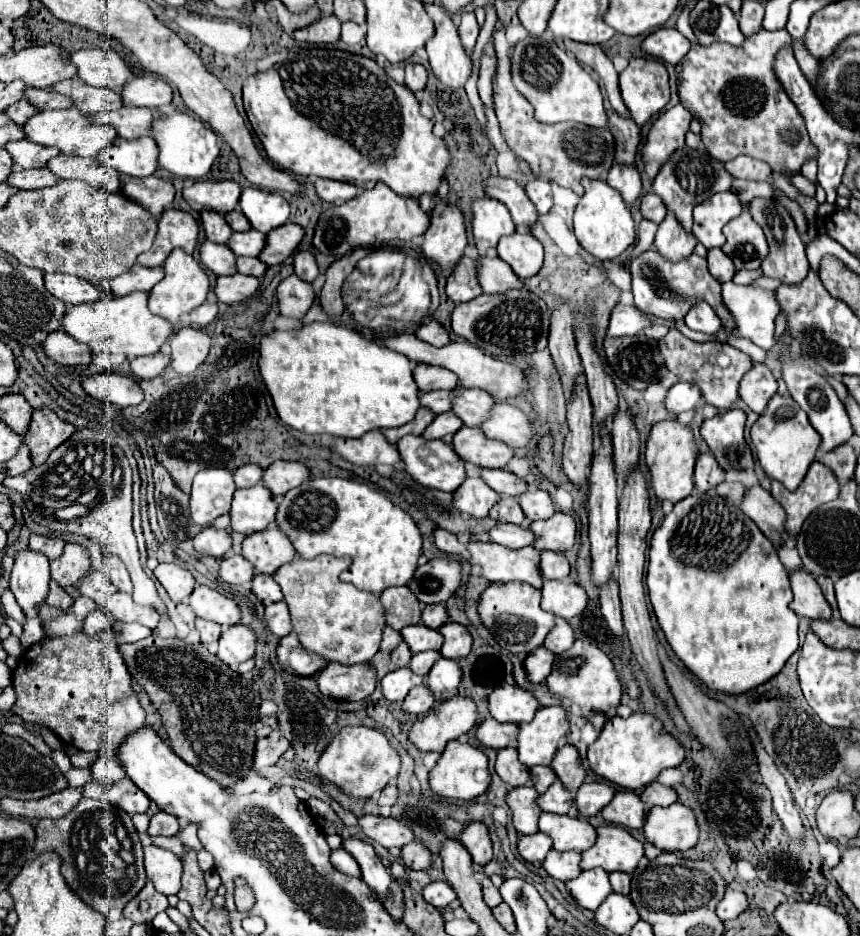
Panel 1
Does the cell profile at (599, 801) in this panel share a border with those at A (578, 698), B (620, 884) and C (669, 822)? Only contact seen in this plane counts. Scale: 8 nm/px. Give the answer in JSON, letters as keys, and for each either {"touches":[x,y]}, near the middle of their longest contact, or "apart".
{"A":"apart","B":"apart","C":"apart"}

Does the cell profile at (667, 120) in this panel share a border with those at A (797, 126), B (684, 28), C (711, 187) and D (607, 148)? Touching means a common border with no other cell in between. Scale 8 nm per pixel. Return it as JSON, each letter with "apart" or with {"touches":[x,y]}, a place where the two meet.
{"A":{"touches":[687,109]},"B":"apart","C":{"touches":[672,153]},"D":"apart"}

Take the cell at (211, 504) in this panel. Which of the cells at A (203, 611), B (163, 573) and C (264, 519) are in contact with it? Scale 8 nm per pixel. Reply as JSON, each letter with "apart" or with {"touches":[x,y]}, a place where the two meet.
{"A":"apart","B":"apart","C":{"touches":[232,499]}}

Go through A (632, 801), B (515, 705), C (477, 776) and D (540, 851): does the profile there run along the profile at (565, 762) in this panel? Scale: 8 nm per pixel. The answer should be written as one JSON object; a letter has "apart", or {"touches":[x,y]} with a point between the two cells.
{"A":"apart","B":"apart","C":"apart","D":"apart"}

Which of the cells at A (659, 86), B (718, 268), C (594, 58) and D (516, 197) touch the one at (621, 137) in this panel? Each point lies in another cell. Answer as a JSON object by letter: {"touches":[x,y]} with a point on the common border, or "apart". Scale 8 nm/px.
{"A":{"touches":[635,122]},"B":"apart","C":{"touches":[620,115]},"D":"apart"}

